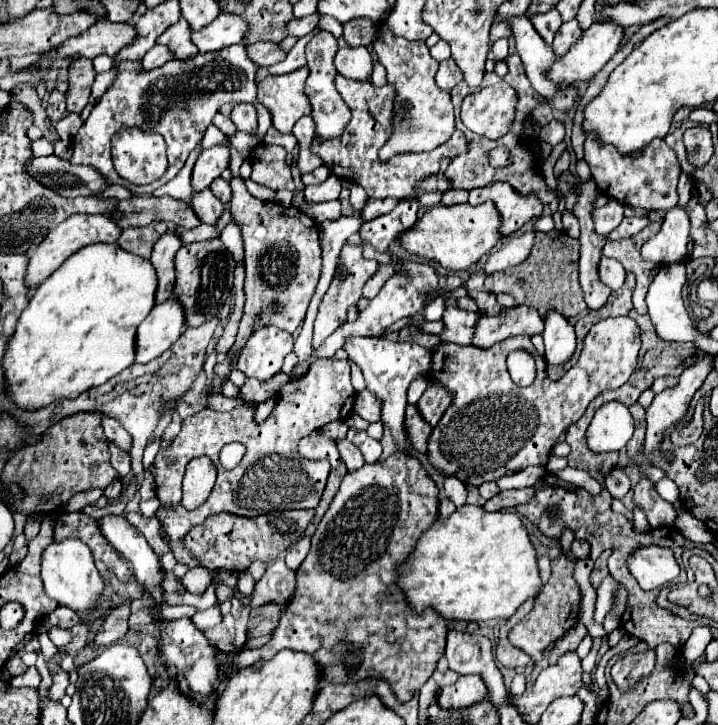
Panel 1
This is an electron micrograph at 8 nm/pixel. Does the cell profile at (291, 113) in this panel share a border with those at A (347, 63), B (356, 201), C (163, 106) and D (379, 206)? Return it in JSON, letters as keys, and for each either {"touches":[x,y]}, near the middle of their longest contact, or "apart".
{"A":"apart","B":"apart","C":{"touches":[256,91]},"D":"apart"}

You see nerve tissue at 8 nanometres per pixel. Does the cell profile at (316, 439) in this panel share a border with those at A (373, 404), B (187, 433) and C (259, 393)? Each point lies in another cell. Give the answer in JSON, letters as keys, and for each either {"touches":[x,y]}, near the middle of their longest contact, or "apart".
{"A":"apart","B":{"touches":[310,459]},"C":"apart"}

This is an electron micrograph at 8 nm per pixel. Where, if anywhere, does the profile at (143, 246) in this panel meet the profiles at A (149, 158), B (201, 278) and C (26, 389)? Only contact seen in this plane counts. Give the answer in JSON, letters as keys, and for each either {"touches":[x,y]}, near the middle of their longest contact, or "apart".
{"A":"apart","B":"apart","C":{"touches":[131,251]}}

